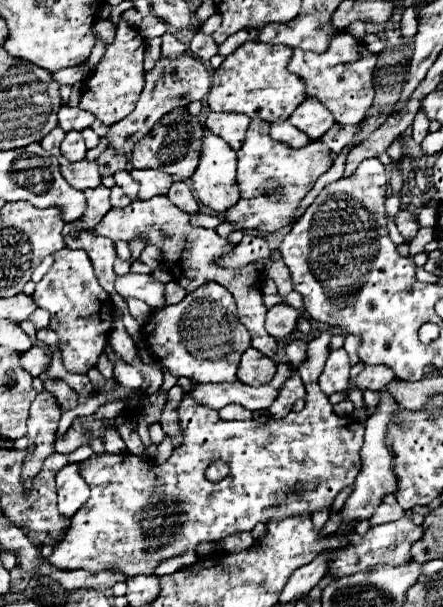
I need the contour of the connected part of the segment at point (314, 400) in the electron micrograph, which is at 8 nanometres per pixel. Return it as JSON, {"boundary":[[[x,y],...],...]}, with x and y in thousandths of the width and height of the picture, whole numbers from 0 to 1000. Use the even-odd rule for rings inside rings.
{"boundary":[[[731,544],[718,557],[700,560],[695,586],[682,606],[673,606],[691,636],[691,669],[677,679],[655,679],[637,692],[560,692],[560,695],[510,695],[488,675],[442,666],[433,656],[415,656],[402,669],[402,699],[411,705],[411,731],[393,738],[370,764],[352,764],[343,755],[302,751],[289,745],[271,748],[208,748],[181,764],[181,781],[203,801],[199,827],[163,850],[163,863],[149,873],[140,893],[122,903],[108,919],[113,929],[140,939],[266,939],[284,949],[343,946],[366,923],[406,916],[420,906],[442,906],[456,893],[492,893],[519,880],[564,876],[582,860],[637,857],[668,847],[709,847],[727,837],[749,834],[763,811],[795,801],[813,778],[813,731],[822,727],[824,703],[795,685],[767,689],[745,672],[745,662],[718,639],[718,619],[740,590],[740,567],[749,547]],[[501,758],[519,768],[519,781],[497,794],[465,787],[465,771]]]}

